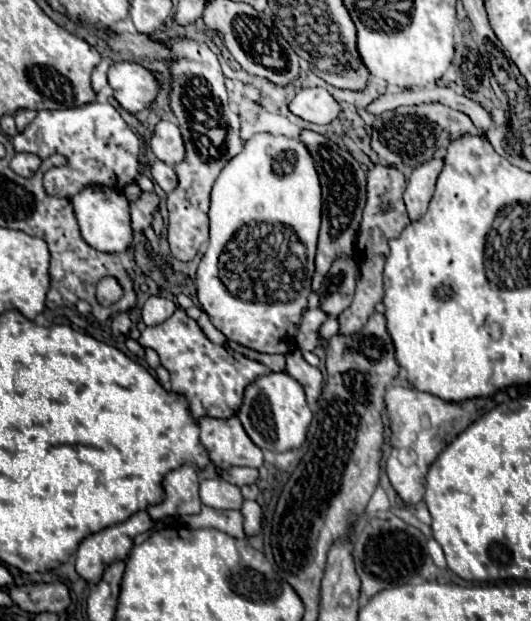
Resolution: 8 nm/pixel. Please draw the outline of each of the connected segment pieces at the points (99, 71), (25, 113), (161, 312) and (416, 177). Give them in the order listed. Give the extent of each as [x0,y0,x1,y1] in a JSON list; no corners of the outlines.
[[91,58,113,94],[15,110,35,130],[141,296,175,326],[405,158,445,220]]

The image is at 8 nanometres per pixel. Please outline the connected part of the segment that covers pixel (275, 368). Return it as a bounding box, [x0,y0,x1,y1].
[225,340,285,372]

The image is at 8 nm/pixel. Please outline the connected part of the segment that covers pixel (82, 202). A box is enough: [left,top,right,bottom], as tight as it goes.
[71,186,133,252]

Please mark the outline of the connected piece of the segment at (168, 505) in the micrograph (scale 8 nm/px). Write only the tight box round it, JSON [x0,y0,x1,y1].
[147,464,201,520]

